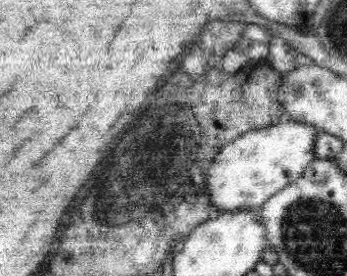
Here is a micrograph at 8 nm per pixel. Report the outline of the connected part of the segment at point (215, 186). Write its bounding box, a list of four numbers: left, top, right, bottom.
[205,118,317,213]

